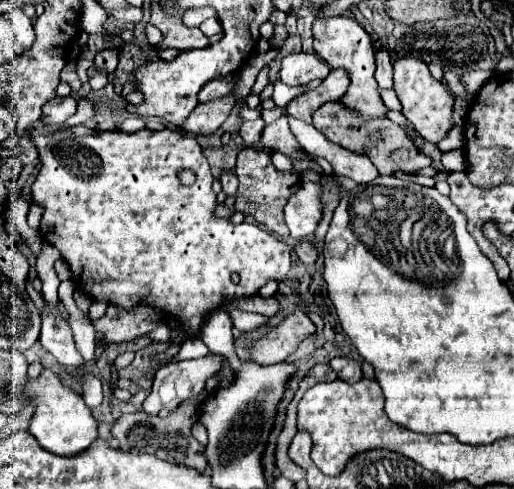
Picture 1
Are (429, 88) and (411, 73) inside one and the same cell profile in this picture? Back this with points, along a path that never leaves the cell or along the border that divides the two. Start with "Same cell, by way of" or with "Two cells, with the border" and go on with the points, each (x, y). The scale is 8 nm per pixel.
Same cell, by way of (423, 77)

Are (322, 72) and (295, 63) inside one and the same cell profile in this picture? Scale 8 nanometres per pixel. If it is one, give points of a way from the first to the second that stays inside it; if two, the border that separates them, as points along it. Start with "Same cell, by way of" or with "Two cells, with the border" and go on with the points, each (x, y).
Same cell, by way of (305, 64)

